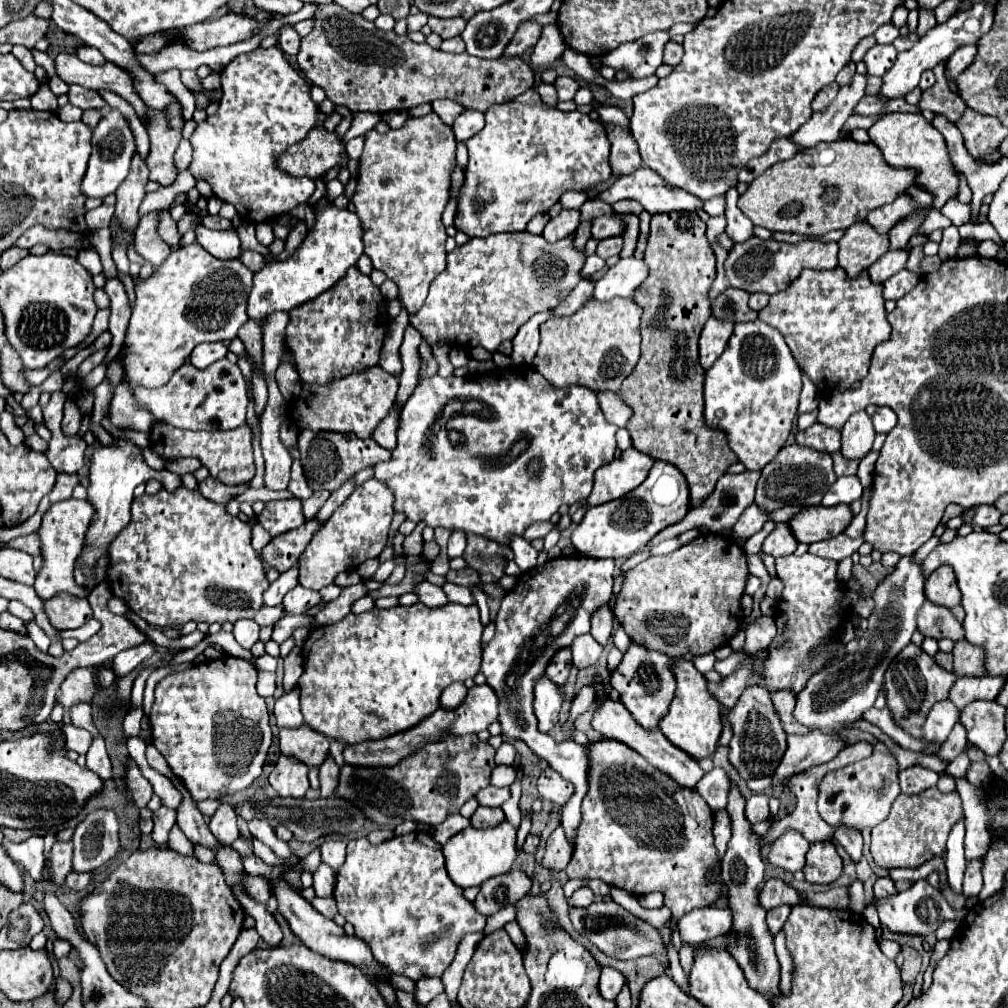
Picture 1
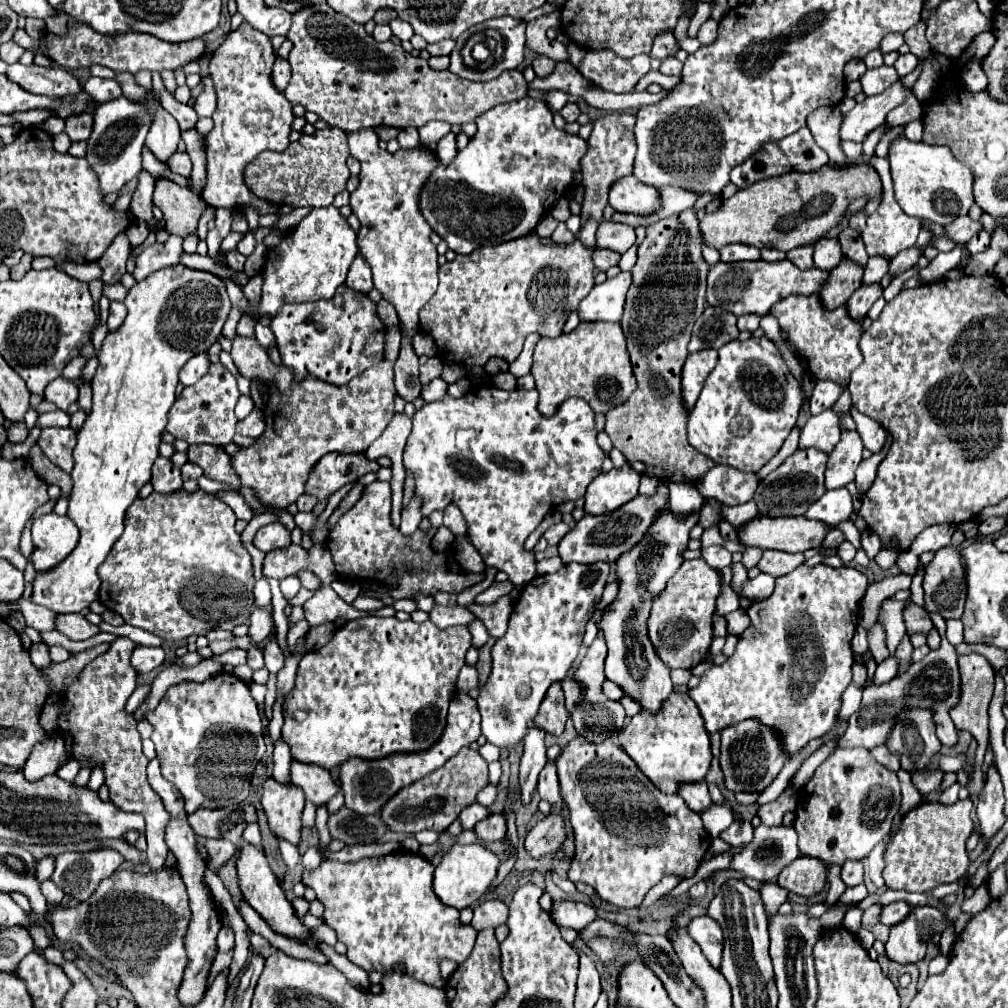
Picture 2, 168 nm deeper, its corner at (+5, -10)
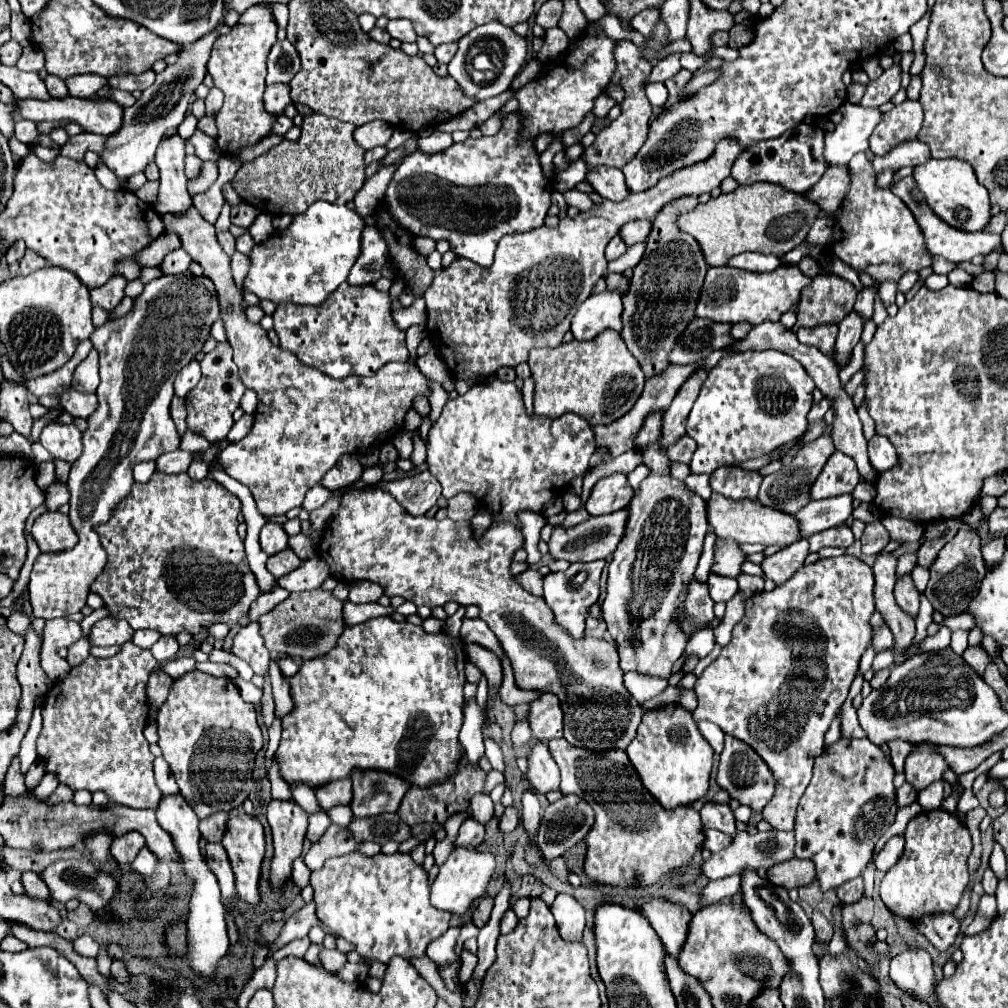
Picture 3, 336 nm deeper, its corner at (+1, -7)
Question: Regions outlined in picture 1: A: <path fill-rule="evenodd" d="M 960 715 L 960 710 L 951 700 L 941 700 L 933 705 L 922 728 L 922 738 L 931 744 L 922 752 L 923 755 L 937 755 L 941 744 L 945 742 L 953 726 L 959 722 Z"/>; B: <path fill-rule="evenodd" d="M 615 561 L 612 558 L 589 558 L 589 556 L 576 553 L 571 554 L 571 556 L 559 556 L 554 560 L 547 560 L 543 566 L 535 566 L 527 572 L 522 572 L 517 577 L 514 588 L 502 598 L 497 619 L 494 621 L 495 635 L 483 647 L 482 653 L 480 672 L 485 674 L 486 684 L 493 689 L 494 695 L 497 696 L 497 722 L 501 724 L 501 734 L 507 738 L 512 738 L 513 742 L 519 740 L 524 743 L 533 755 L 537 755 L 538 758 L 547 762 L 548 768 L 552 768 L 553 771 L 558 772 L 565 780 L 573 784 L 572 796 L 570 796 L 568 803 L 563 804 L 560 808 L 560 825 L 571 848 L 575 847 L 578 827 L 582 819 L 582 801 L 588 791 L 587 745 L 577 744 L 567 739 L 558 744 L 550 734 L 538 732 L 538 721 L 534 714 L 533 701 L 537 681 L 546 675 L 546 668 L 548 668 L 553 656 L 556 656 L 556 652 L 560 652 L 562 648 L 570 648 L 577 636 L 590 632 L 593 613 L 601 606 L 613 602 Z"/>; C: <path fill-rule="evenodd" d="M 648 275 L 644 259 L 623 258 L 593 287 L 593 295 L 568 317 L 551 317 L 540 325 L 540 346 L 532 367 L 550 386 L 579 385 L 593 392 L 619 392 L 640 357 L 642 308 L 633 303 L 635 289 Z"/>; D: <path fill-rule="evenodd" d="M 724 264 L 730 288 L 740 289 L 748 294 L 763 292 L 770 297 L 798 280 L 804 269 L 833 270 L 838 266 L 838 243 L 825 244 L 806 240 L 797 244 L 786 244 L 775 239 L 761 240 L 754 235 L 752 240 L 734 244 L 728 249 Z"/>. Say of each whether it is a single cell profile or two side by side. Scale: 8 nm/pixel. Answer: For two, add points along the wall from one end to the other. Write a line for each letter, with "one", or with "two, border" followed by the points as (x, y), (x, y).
A: one
B: one
C: two, border (592, 296), (600, 302), (609, 301), (616, 297), (631, 299)
D: one

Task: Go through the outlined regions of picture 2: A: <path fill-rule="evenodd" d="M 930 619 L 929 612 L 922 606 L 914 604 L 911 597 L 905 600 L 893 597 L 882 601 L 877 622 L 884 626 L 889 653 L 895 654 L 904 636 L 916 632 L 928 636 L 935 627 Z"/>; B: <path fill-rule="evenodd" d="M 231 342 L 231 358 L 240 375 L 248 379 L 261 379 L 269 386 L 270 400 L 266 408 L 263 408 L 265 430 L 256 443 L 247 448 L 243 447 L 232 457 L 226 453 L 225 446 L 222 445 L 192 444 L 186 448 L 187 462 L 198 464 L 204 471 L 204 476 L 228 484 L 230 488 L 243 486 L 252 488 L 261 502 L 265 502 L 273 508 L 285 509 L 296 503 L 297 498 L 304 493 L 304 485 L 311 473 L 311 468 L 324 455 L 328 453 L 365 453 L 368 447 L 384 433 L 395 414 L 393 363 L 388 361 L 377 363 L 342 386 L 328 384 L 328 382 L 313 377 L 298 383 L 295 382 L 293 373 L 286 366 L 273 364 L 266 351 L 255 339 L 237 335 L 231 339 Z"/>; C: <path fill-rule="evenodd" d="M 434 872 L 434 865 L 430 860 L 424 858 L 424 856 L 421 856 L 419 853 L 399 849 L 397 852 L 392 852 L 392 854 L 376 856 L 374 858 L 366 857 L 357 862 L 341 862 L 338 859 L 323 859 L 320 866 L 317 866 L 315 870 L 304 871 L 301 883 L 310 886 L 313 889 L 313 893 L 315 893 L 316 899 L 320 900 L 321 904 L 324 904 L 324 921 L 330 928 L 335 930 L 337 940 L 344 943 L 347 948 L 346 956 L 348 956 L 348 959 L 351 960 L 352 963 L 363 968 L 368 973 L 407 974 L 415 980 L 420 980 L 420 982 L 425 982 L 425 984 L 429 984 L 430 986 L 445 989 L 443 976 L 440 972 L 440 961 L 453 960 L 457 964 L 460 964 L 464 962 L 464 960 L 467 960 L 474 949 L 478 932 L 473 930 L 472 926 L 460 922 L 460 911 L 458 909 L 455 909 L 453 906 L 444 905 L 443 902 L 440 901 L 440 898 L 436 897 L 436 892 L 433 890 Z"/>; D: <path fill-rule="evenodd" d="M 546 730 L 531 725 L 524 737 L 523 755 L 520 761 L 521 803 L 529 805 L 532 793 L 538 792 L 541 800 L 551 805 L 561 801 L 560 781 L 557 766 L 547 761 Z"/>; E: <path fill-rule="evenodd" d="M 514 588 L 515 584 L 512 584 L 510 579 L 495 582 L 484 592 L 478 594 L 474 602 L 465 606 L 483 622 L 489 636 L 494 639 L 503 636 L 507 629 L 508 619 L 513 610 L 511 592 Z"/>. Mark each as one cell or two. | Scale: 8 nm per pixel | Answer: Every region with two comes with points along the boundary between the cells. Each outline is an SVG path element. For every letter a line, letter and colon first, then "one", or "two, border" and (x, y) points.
A: two, border (912, 603), (903, 610), (902, 615), (907, 634)
B: two, border (232, 457), (232, 468), (241, 486)
C: one
D: two, border (548, 762), (539, 772), (535, 790)
E: two, border (510, 595), (501, 595), (489, 603), (474, 601)

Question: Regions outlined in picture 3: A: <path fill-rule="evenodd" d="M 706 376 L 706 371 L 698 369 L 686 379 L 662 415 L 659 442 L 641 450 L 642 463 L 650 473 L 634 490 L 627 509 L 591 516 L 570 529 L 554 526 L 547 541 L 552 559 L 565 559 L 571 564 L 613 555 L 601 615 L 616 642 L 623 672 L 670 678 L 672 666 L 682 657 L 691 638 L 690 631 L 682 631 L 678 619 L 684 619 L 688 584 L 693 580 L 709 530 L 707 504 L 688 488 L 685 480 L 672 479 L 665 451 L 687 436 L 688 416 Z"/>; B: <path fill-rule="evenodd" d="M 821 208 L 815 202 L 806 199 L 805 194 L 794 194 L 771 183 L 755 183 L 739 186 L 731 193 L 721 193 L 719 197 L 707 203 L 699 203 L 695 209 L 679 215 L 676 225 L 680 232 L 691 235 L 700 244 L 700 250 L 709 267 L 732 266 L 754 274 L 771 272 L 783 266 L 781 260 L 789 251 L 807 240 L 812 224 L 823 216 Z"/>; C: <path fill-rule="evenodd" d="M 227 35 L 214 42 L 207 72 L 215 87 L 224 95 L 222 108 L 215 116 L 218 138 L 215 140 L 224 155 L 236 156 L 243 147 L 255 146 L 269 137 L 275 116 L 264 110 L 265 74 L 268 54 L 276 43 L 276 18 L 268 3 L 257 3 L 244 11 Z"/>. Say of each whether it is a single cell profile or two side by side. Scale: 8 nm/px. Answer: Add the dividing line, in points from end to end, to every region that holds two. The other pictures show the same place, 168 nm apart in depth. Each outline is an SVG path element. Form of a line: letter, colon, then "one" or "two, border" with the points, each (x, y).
A: two, border (627, 509), (623, 535), (613, 554)
B: two, border (780, 258), (774, 254), (746, 251), (734, 255), (728, 261), (729, 264)
C: one

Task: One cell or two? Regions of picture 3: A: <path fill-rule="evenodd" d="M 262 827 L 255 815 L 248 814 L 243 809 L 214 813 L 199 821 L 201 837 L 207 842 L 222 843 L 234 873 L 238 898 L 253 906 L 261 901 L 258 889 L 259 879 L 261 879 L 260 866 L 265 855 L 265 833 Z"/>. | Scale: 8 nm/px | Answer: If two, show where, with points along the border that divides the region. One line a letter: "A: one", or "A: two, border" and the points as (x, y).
A: two, border (228, 812), (225, 830), (220, 839), (221, 842)

